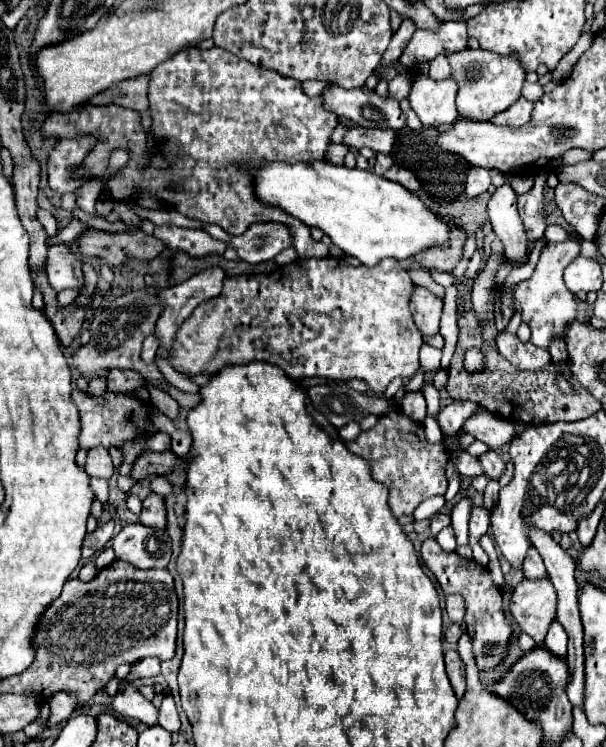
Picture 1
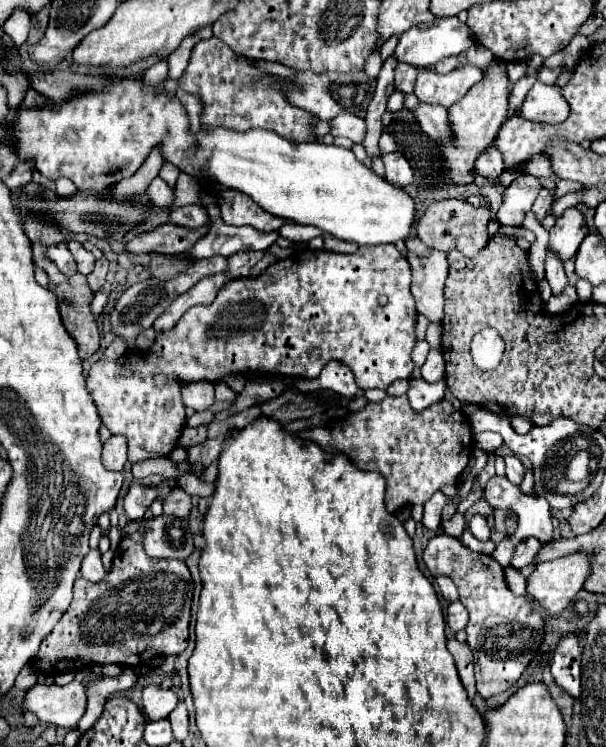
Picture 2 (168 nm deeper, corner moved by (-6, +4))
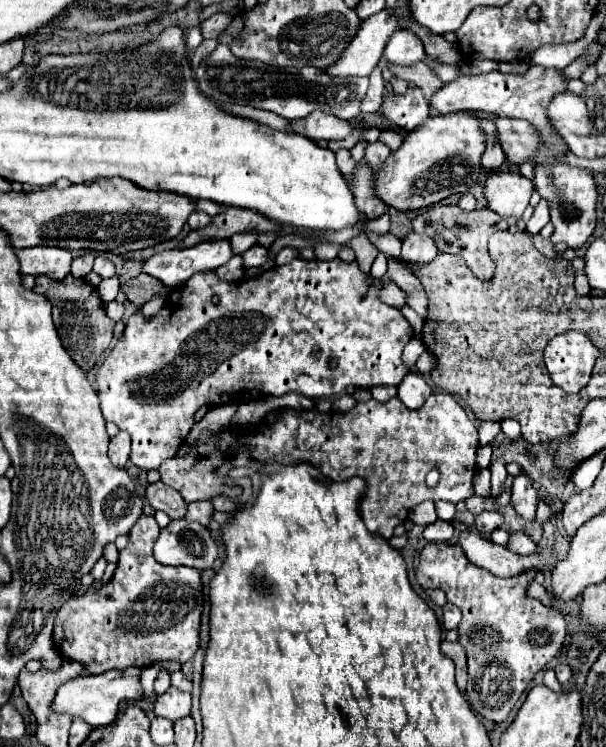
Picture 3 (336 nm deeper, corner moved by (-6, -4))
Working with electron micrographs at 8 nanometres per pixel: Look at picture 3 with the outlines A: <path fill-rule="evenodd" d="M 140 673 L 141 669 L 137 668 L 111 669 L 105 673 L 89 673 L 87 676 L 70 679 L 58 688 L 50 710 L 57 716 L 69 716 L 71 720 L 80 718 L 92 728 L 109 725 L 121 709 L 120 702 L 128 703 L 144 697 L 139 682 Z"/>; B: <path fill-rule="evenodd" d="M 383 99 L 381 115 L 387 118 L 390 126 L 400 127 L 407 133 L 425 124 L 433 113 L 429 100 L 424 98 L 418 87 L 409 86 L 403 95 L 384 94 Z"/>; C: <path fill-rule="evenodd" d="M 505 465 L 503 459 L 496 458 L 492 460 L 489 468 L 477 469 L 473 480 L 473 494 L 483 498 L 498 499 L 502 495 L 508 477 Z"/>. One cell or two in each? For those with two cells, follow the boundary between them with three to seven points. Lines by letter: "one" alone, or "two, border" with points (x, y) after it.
A: one
B: one
C: two, border (489, 468), (488, 470), (491, 475), (489, 497)

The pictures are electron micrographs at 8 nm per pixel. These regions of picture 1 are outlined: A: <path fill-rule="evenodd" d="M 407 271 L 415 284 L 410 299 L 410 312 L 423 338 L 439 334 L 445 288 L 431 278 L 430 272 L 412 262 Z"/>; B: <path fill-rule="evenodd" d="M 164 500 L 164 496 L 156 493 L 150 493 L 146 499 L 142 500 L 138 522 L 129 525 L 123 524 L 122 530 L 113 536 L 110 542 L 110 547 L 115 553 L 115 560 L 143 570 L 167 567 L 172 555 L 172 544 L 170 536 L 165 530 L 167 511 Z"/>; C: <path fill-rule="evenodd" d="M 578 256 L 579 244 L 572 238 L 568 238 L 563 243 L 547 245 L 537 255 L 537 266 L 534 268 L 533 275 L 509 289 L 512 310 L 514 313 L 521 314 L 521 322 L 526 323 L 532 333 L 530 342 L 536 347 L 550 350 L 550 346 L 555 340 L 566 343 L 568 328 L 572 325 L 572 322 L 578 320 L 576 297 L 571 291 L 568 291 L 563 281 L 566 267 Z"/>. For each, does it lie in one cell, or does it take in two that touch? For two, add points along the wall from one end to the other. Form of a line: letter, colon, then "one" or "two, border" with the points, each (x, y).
A: two, border (415, 286), (421, 285), (426, 287), (442, 299)
B: two, border (138, 521), (152, 528), (164, 530)
C: one

